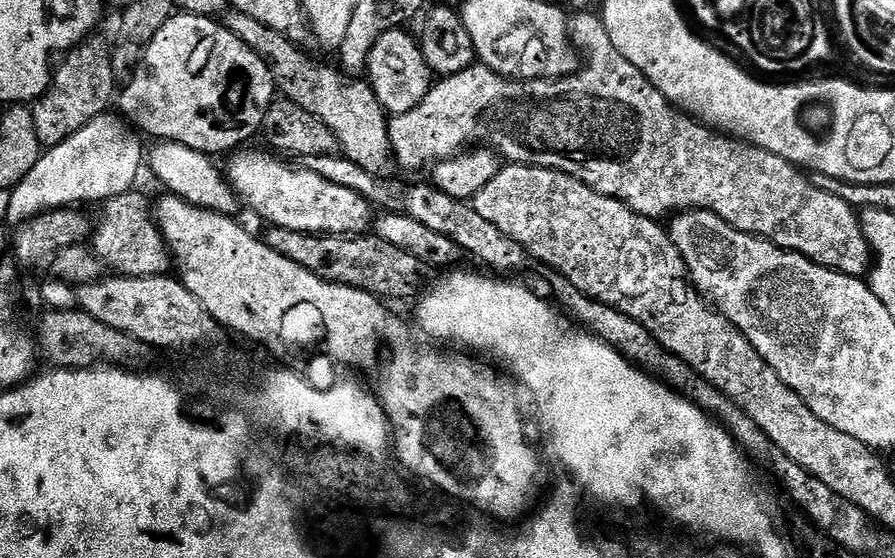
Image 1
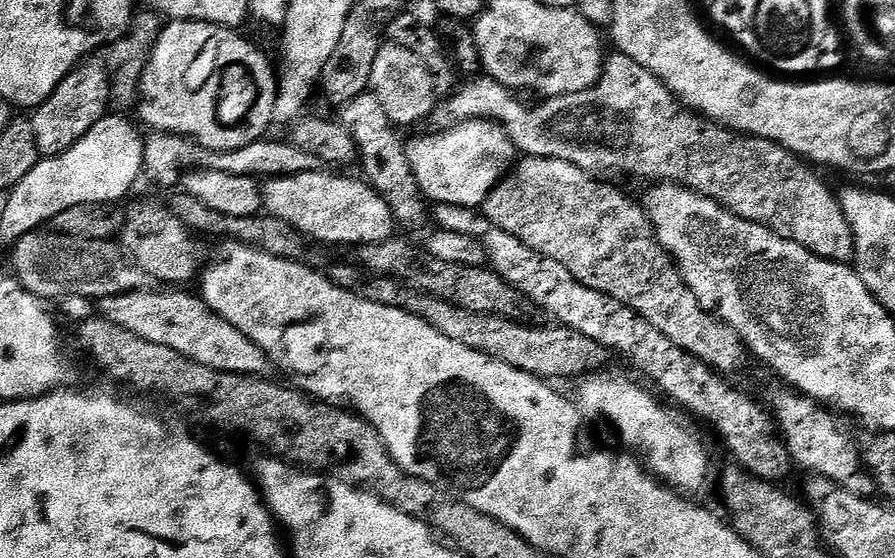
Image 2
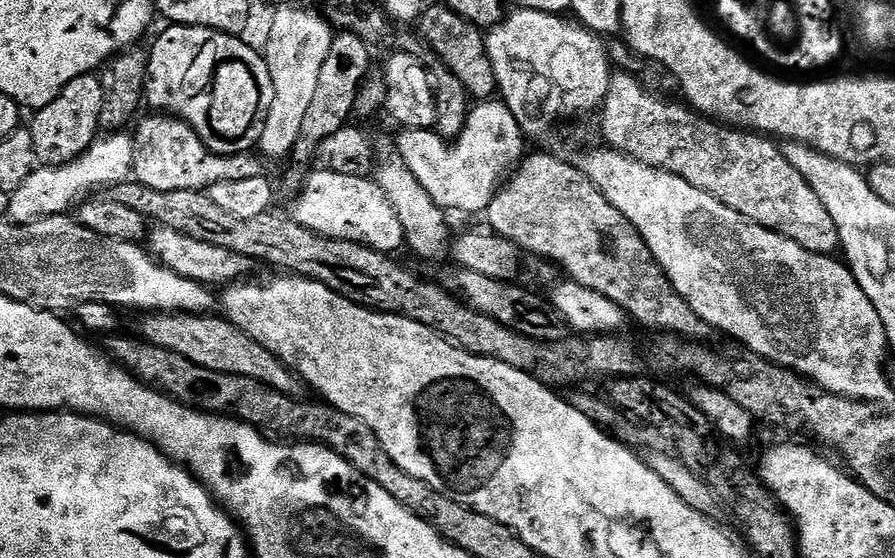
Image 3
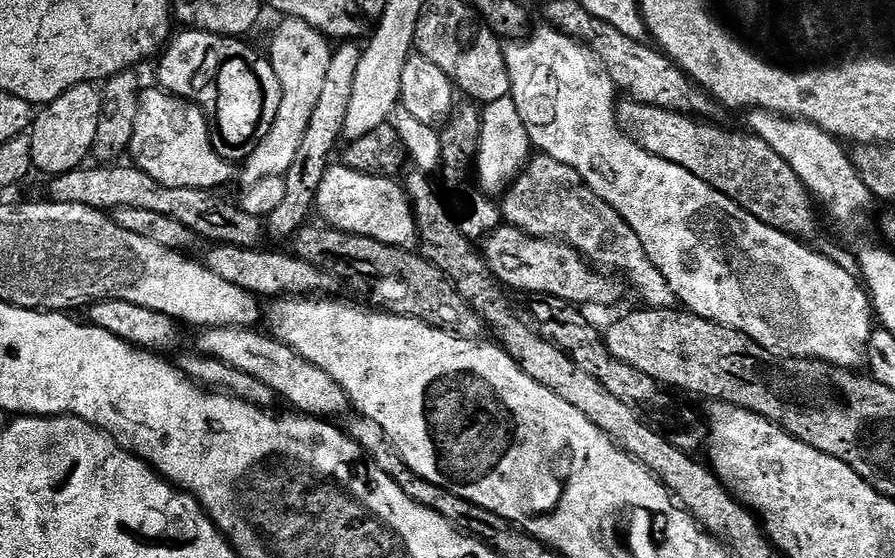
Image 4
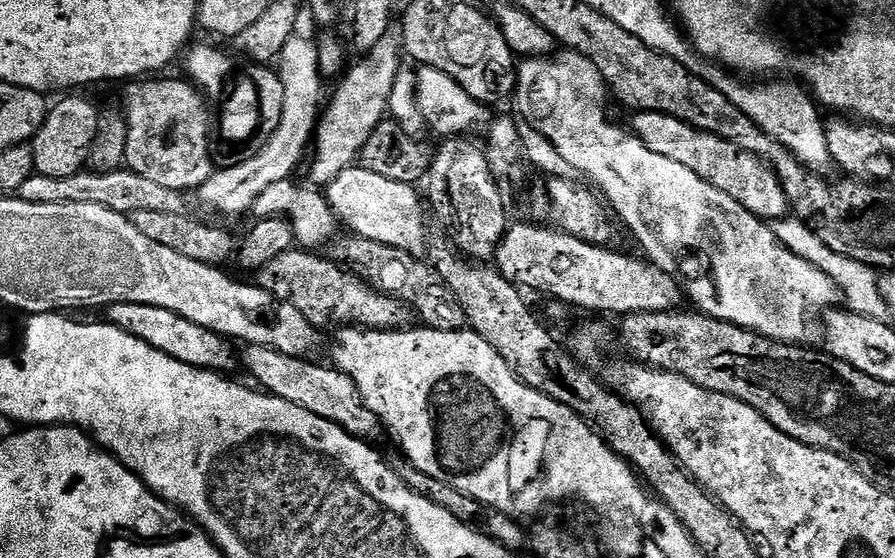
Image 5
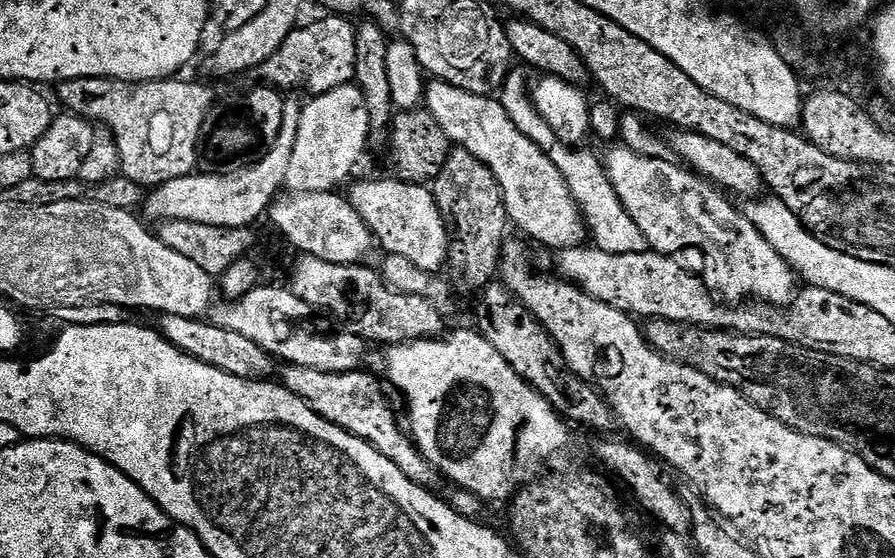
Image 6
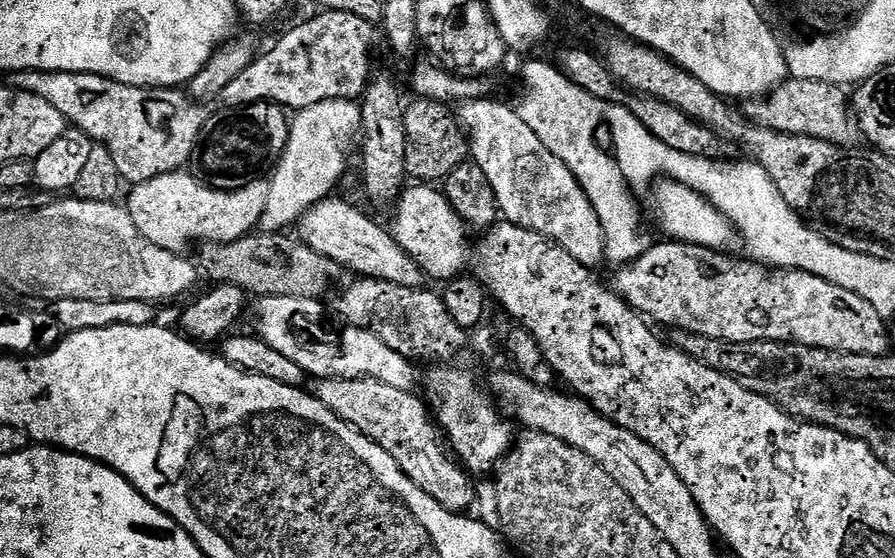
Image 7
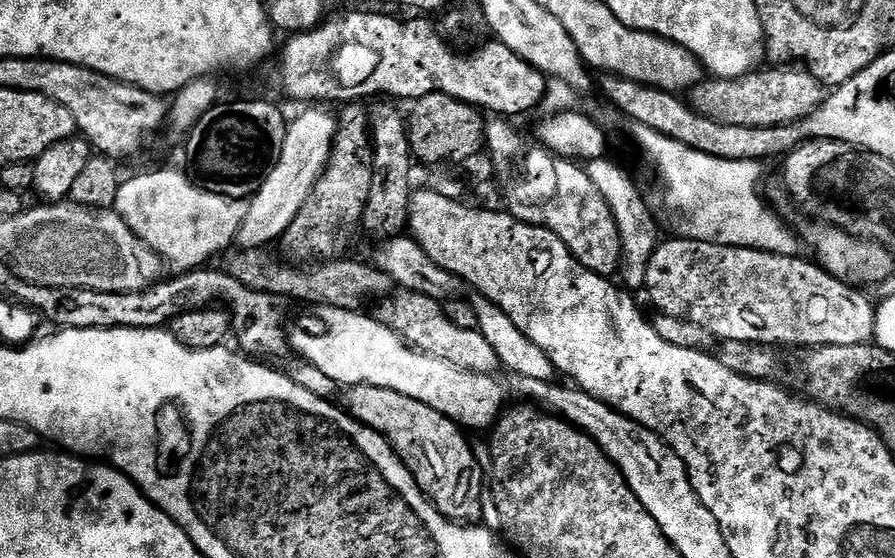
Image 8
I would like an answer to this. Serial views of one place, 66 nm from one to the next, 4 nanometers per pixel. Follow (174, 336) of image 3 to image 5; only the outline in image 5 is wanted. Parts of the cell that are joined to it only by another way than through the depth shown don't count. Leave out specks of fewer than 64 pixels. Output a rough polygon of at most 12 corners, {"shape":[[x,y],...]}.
{"shape":[[247,345],[263,391],[365,442],[382,432],[358,386],[335,366]]}

